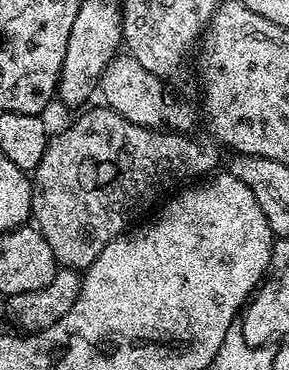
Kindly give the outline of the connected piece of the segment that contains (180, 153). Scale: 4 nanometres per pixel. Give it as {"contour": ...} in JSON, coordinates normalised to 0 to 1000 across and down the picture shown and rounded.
{"contour":[[[311,295],[287,300],[304,305],[280,308],[235,349],[166,378],[156,419],[142,419],[142,441],[114,462],[107,495],[107,586],[135,632],[156,657],[170,657],[170,678],[183,678],[194,708],[215,724],[263,732],[301,730],[322,700],[377,668],[384,649],[464,611],[505,565],[533,568],[637,495],[727,470],[758,435],[758,414],[737,395],[699,392],[647,359],[505,349],[474,332],[446,332],[446,322],[405,311],[388,295]]]}

